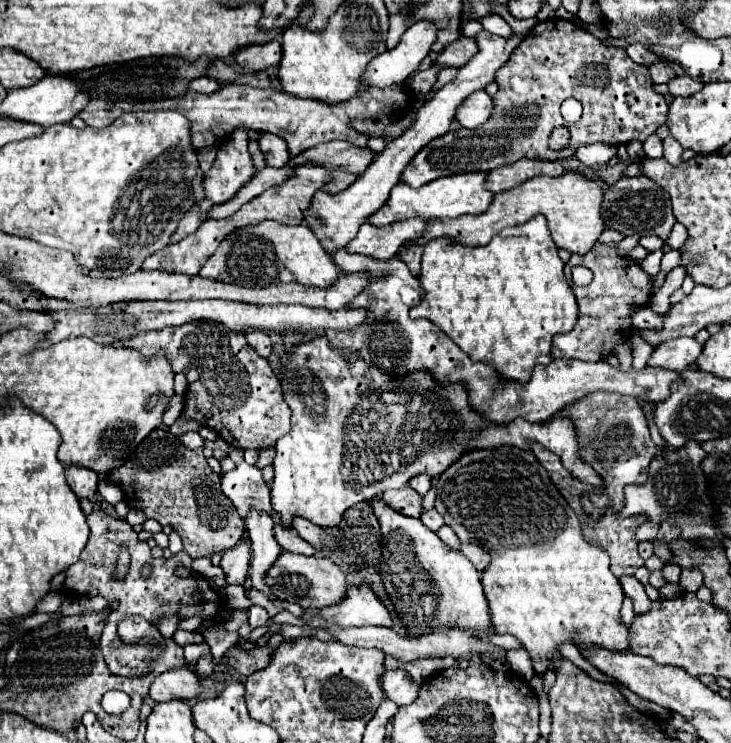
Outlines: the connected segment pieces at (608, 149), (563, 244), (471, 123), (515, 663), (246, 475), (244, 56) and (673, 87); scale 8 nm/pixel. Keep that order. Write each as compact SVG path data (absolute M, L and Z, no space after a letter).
M584 144L576 150L576 158L584 164L584 166L596 166L602 162L608 162L612 156L616 154L616 146L614 144Z
M566 172L562 176L538 176L524 182L520 188L512 188L506 192L496 194L492 206L478 216L466 214L460 218L446 218L446 220L432 220L424 230L424 240L432 240L436 236L450 236L452 240L464 244L488 244L492 236L496 236L506 226L518 226L534 218L536 214L544 214L548 218L548 226L552 232L552 240L558 248L566 248L568 252L586 254L598 242L600 234L604 232L604 218L602 218L602 198L604 188L600 178L588 178L582 172Z
M474 92L472 96L468 96L468 100L464 100L464 104L458 108L456 112L456 120L464 126L464 128L478 128L480 124L484 124L494 112L494 102L486 92Z
M520 648L520 650L508 650L506 660L510 662L512 670L514 670L520 678L524 678L526 682L530 682L532 676L536 674L534 668L532 668L532 658L528 656L528 652L526 652L524 648Z
M230 447L228 456L236 464L236 468L222 474L222 492L232 500L238 514L246 518L248 512L256 508L258 512L266 512L278 520L280 514L270 508L270 494L262 478L262 470L246 464L242 449Z
M278 40L266 42L266 44L256 44L242 48L236 52L236 62L252 72L262 72L268 68L276 68L278 60L282 58L282 46Z
M676 76L674 80L668 82L668 92L672 96L692 96L692 94L700 92L702 86L704 86L702 82L696 82L690 76Z

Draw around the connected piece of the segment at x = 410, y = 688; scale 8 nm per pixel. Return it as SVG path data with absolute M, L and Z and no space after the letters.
M386 670L380 678L380 686L388 698L392 698L398 706L412 704L418 696L420 684L416 684L406 670Z

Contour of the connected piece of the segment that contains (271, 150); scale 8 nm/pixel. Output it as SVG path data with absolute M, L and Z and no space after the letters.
M262 132L260 138L258 138L258 142L260 142L260 148L262 148L264 156L266 156L268 166L280 168L280 166L288 164L290 154L288 154L288 146L284 144L284 138L272 136L270 132Z

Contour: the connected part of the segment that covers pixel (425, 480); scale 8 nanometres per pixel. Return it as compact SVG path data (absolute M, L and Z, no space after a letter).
M420 474L420 476L414 476L410 482L408 482L420 496L424 496L428 490L430 490L430 476L426 476L426 474Z

